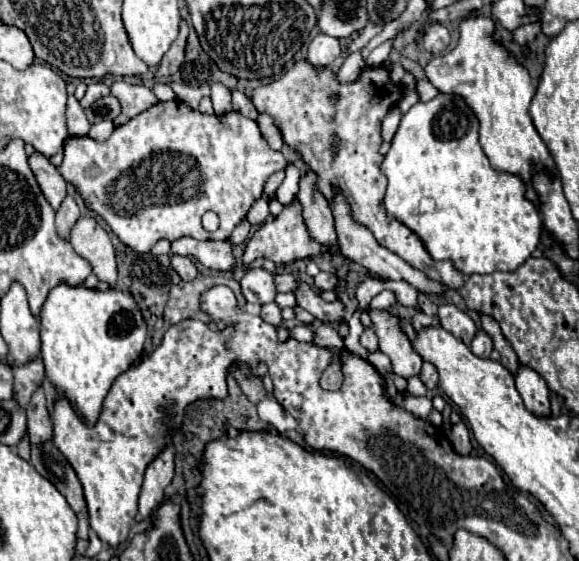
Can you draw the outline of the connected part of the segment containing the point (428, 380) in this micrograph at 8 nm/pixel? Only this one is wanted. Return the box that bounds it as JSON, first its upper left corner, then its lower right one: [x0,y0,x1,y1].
[420,363,438,389]

